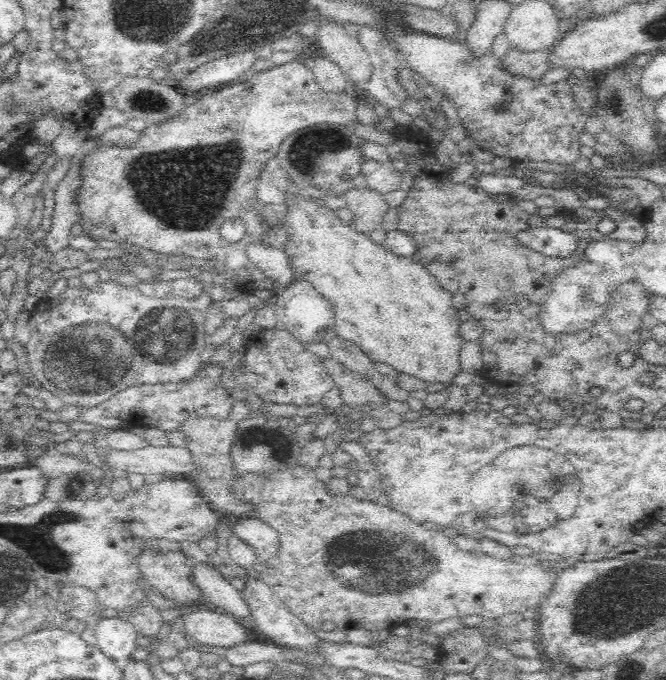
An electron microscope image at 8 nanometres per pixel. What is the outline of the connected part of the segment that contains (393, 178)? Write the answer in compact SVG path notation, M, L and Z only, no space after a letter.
M364 160L361 166L360 180L370 190L386 194L399 188L402 174L391 166L391 162L380 163L374 160Z

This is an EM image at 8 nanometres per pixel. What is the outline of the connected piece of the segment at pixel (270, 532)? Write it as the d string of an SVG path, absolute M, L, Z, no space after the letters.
M240 517L231 521L232 532L255 549L257 566L274 554L279 545L278 533L256 517Z

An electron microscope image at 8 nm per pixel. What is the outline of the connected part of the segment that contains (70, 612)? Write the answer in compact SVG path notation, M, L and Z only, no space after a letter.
M62 587L57 593L56 606L61 612L76 620L88 620L94 625L100 620L101 616L98 618L95 616L96 612L99 611L99 607L95 604L95 596L87 588Z

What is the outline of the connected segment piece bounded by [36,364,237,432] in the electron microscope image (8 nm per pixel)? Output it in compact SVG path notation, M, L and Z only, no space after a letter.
M206 364L200 369L197 377L176 382L142 383L132 384L111 394L96 406L86 408L66 405L59 411L47 408L36 410L39 419L58 420L71 423L75 420L102 426L102 428L122 429L130 425L152 425L164 432L175 430L175 426L185 417L191 414L200 416L228 417L231 406L237 399L236 396L228 396L223 388L217 384L217 376L222 365L213 366Z

